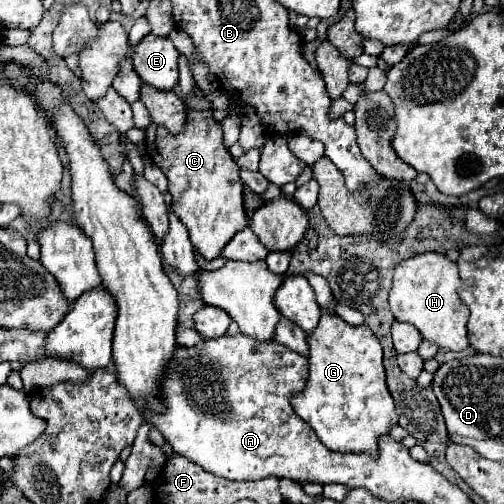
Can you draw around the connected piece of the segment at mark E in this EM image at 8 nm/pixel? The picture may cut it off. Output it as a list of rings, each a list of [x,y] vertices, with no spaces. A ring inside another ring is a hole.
[[[155,34],[145,36],[133,48],[133,68],[139,78],[157,88],[157,90],[173,90],[179,82],[177,68],[179,52],[169,38],[159,38]]]

